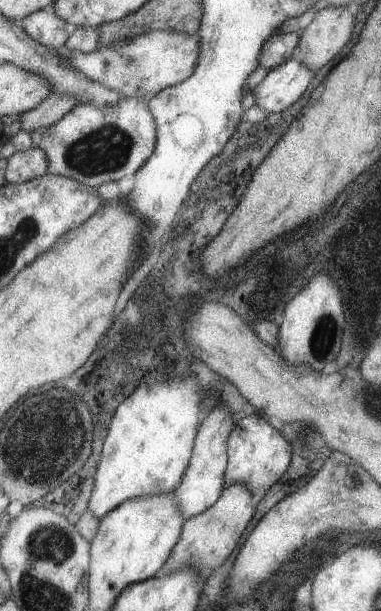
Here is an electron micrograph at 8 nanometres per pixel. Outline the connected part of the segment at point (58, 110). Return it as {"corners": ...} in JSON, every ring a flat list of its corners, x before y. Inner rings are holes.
{"corners":[[50,92,35,107,19,114,19,130,30,133,35,128,50,126,76,103,73,97]]}

